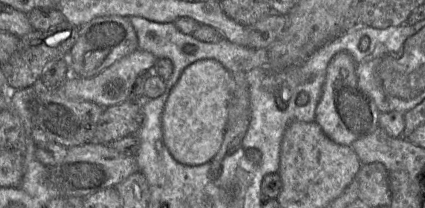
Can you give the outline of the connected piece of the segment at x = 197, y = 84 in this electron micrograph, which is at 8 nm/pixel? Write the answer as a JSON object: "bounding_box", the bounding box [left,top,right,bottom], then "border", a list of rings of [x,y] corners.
{"bounding_box":[162,59,233,166],"border":[[[215,59],[197,60],[185,68],[162,113],[164,141],[175,160],[194,166],[207,163],[216,156],[227,128],[233,91],[232,74]]]}

